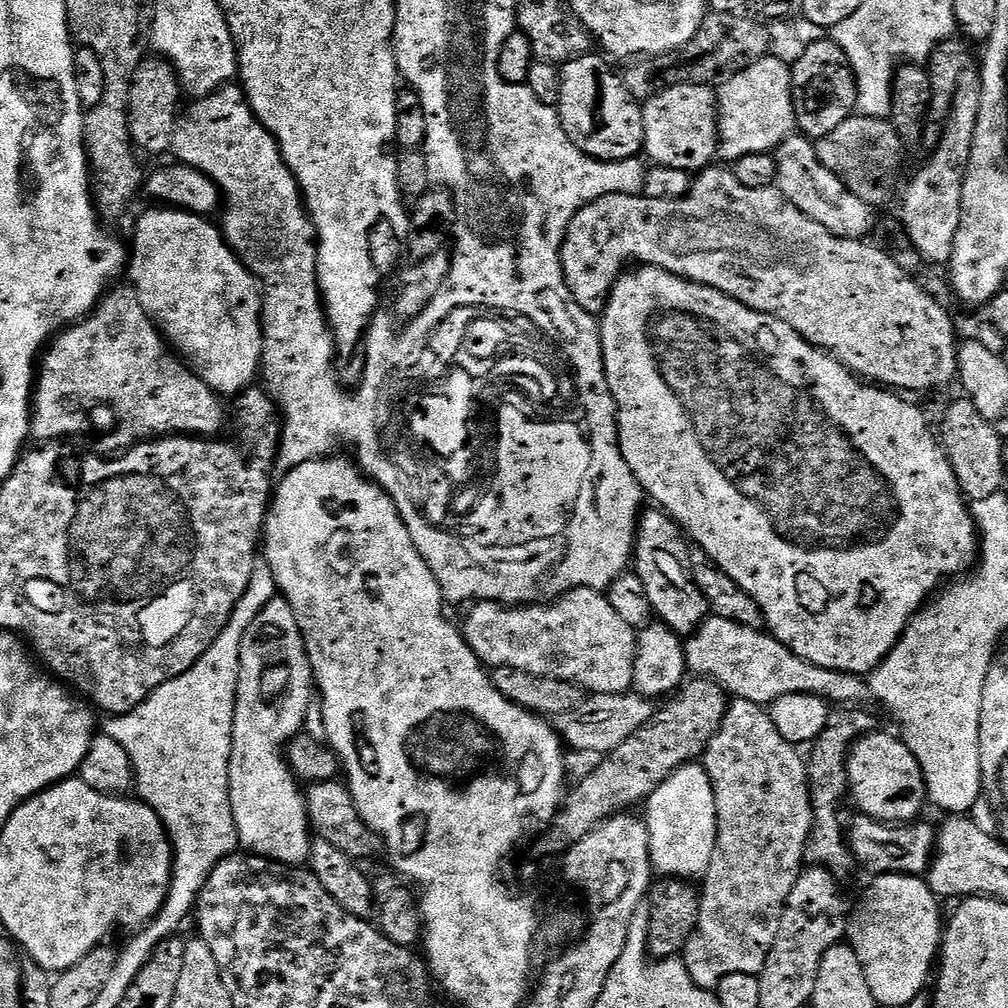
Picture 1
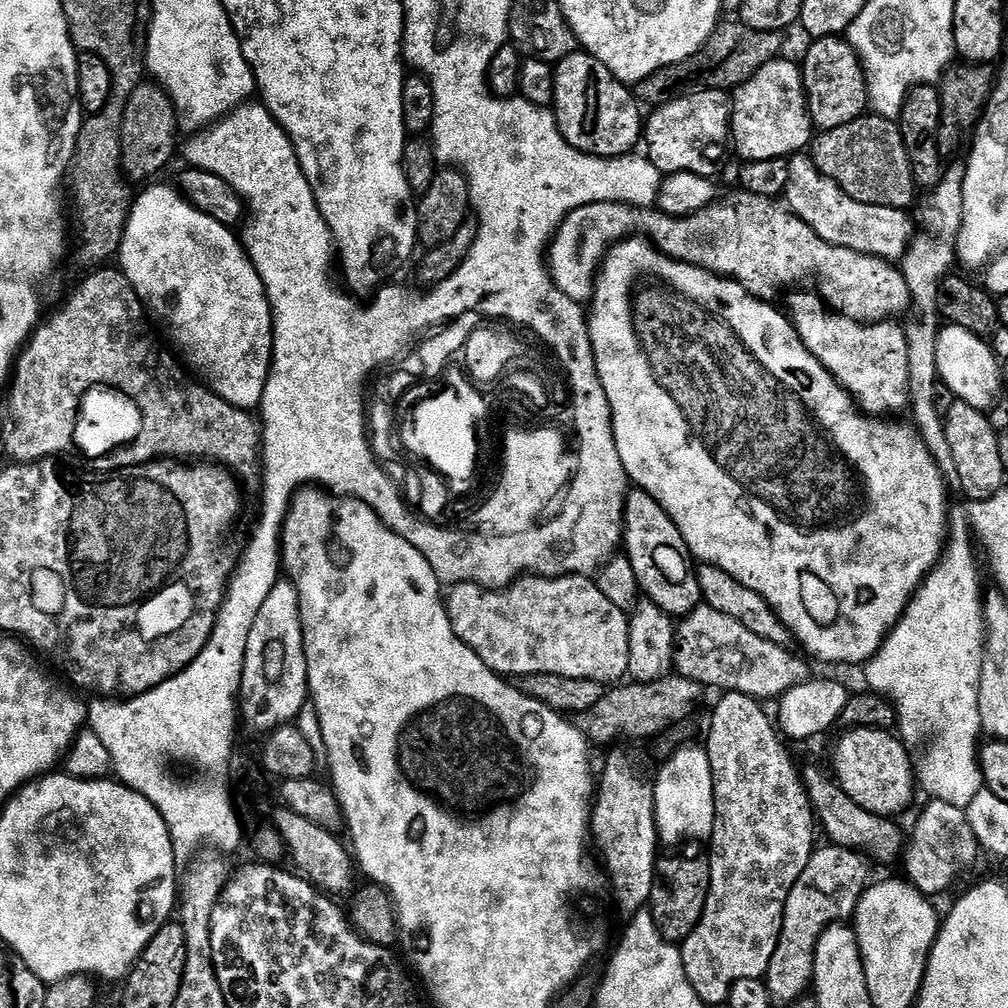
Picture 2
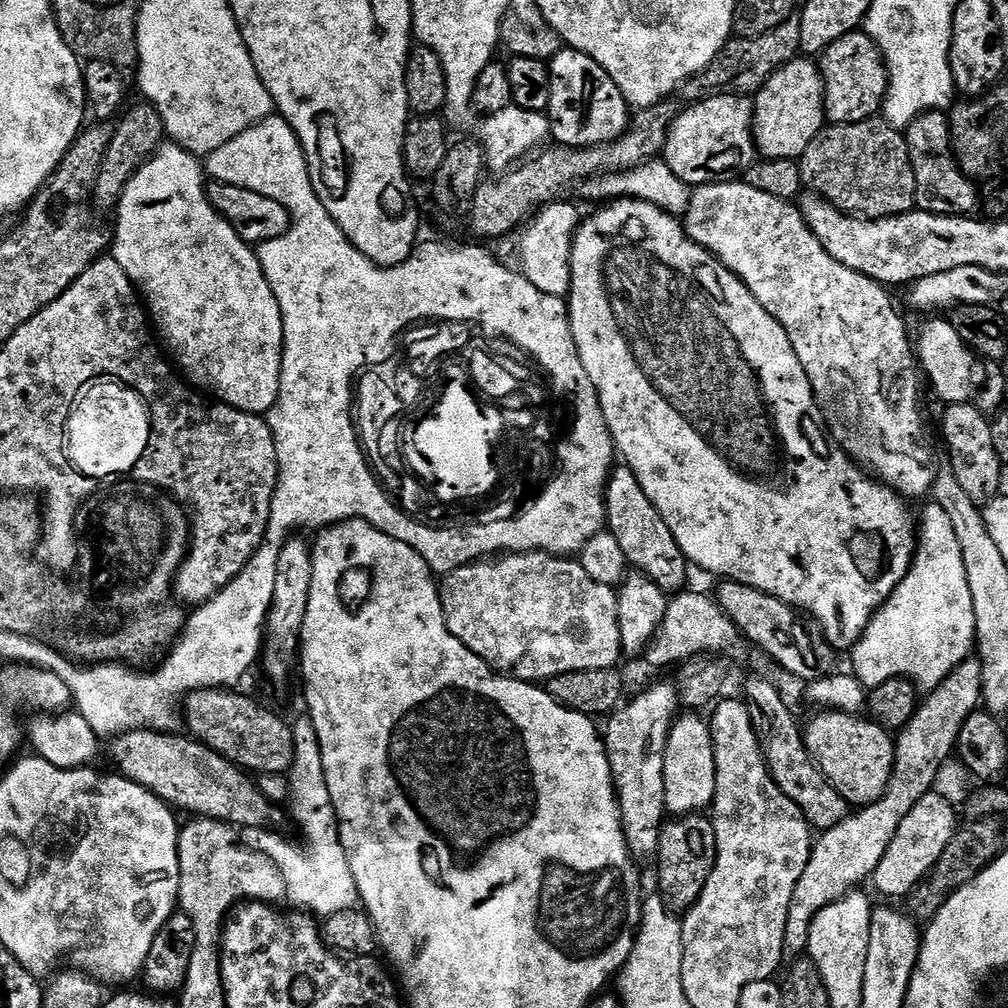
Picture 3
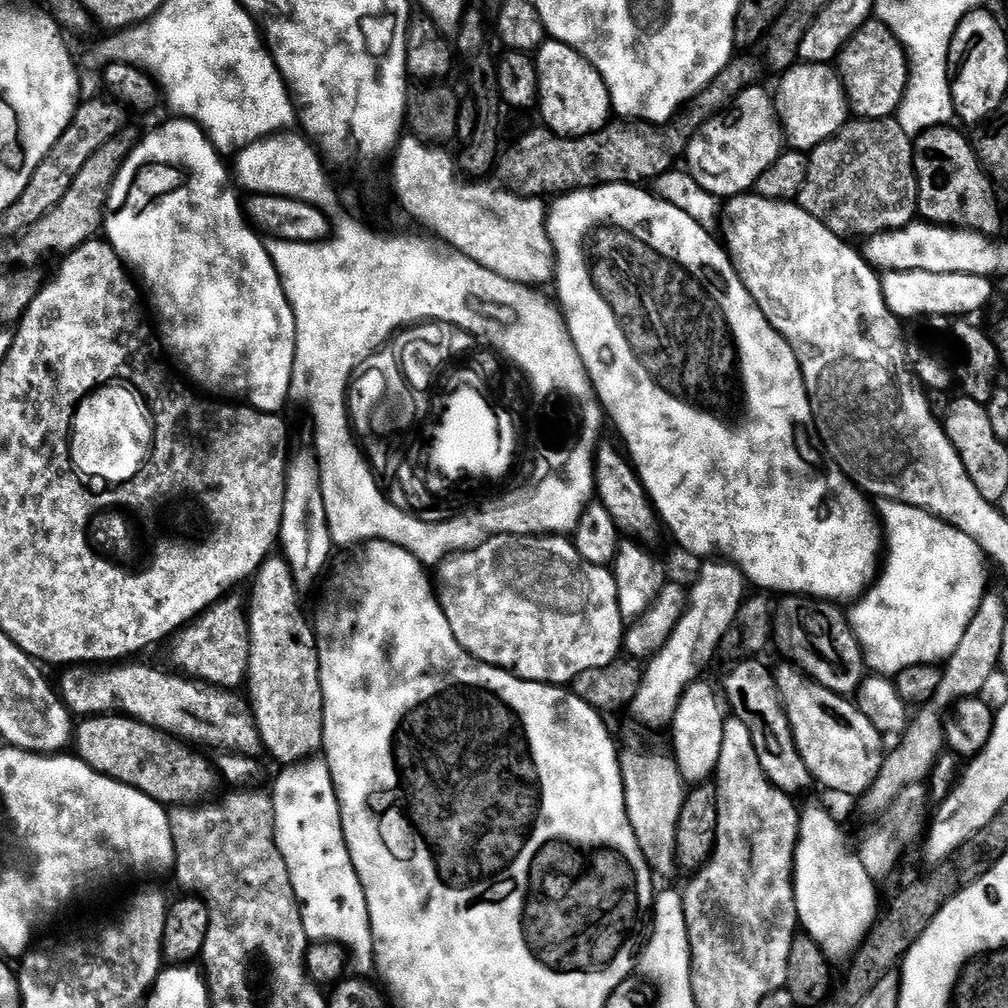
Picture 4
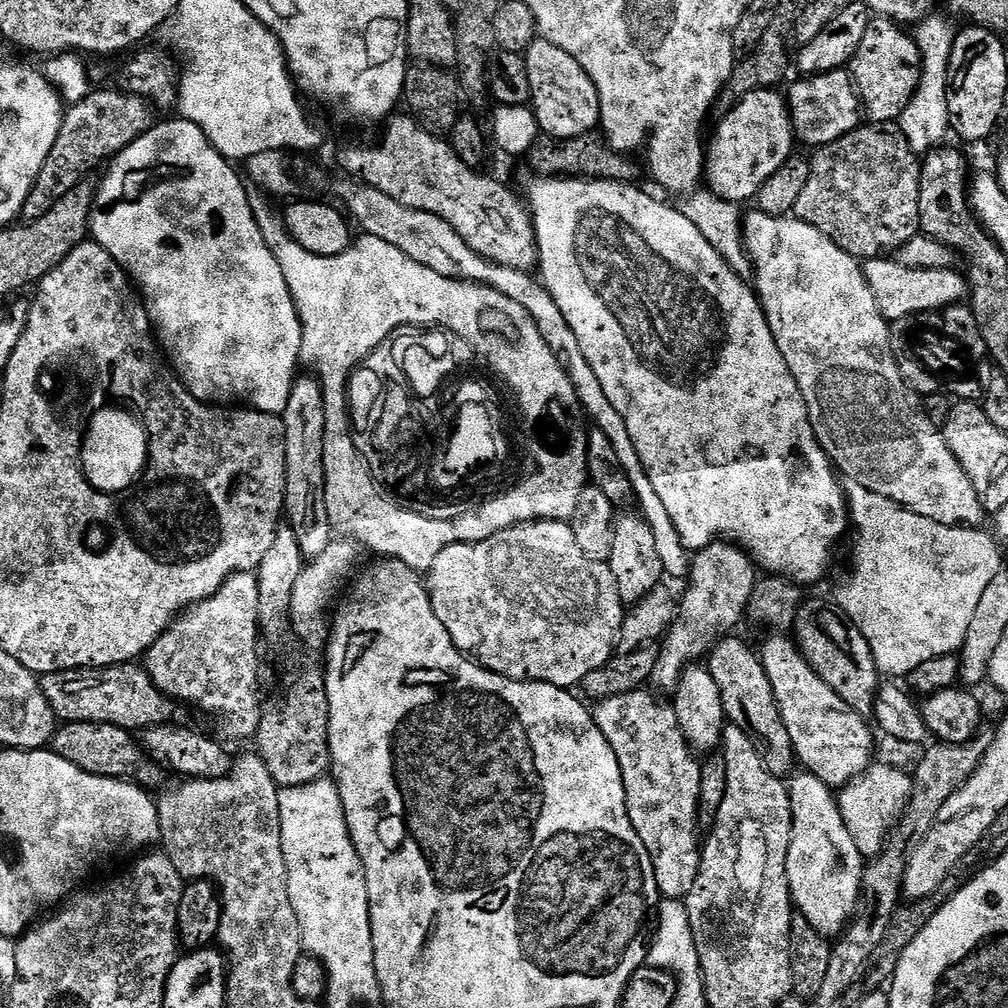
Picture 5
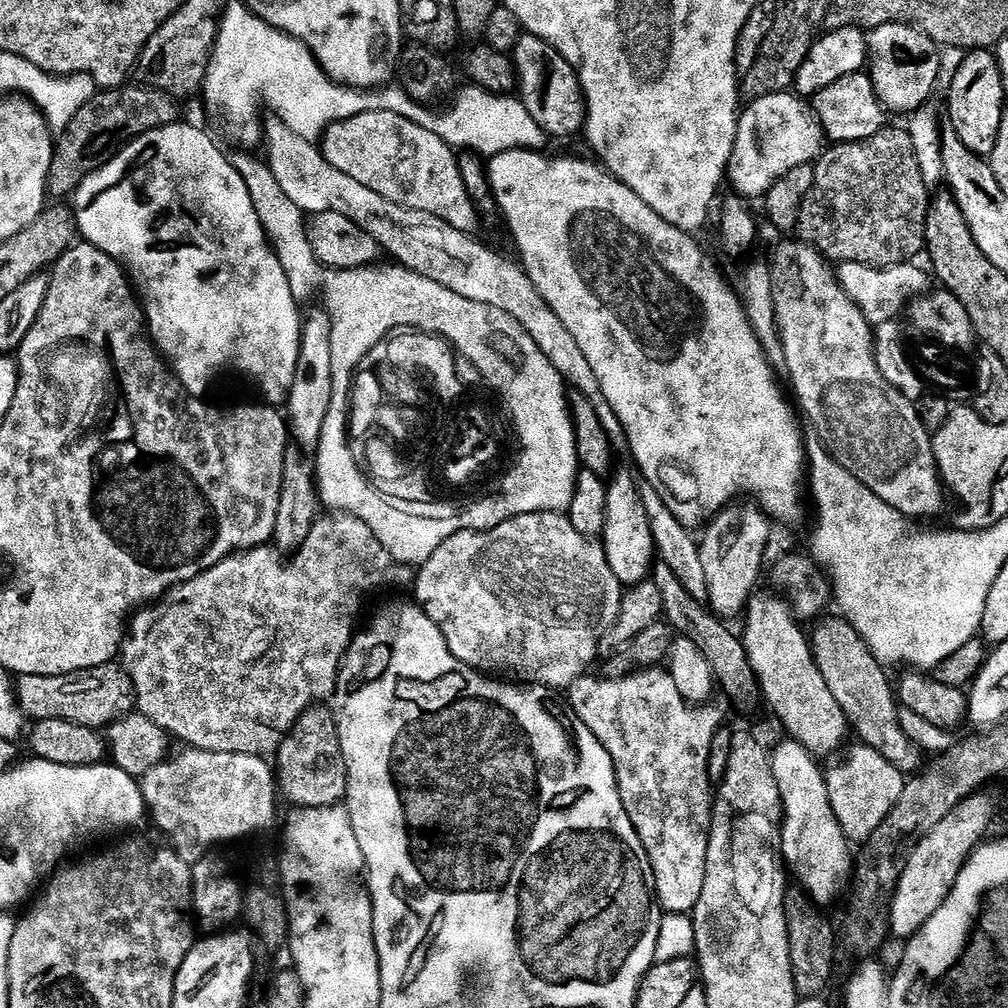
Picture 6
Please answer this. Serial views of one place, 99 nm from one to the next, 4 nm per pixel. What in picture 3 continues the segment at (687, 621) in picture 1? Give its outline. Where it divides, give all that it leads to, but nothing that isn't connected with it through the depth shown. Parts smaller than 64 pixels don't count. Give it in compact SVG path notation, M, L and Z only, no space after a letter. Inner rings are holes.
M626 466L613 467L608 477L608 487L604 489L604 511L607 531L618 538L622 554L635 571L646 574L666 594L675 594L685 587L688 580L690 562L678 546L670 526L658 514L658 510L646 498L638 478Z

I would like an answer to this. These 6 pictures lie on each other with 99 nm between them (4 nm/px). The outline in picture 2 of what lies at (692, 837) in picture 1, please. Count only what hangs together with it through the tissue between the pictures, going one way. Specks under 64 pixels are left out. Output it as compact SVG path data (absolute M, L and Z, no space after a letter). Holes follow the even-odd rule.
M688 744L685 748L680 748L664 765L660 768L660 773L655 773L654 783L656 786L656 831L657 833L664 834L664 832L685 832L688 836L704 836L704 838L711 837L712 827L716 821L716 811L714 810L714 778L710 770L710 758L708 757L707 747L700 746L695 748L694 745Z

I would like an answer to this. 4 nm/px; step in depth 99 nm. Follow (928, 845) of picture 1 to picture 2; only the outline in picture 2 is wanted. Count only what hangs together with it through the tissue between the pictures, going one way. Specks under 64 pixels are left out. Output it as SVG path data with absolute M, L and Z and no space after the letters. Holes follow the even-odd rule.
M820 768L803 769L802 783L819 827L821 824L825 834L832 839L829 841L841 848L850 848L861 854L867 854L873 861L892 860L895 856L897 859L906 842L905 833L900 833L899 826L895 824L897 821L862 810L862 806L858 806L858 802L854 802L846 795L835 779L825 772Z

